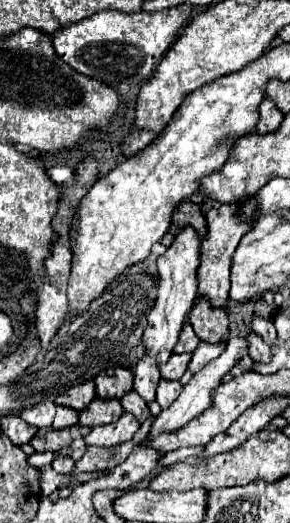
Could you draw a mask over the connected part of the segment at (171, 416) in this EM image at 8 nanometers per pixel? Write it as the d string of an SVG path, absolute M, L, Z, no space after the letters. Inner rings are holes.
M237 336L237 338L229 338L227 340L227 346L225 346L225 350L223 350L223 354L219 356L219 358L215 358L213 362L209 362L205 368L201 368L199 372L195 372L193 374L193 378L189 380L189 384L183 388L183 392L179 394L179 398L167 408L167 410L163 410L157 418L155 418L155 422L153 422L153 426L151 426L151 430L149 430L149 438L155 438L155 436L159 436L159 434L165 434L165 432L177 432L177 430L181 430L181 426L185 426L187 422L191 422L193 418L197 418L197 414L203 414L207 408L209 408L209 404L213 404L213 390L223 382L223 376L243 358L243 356L247 356L249 352L247 352L247 338L241 338L241 336Z

